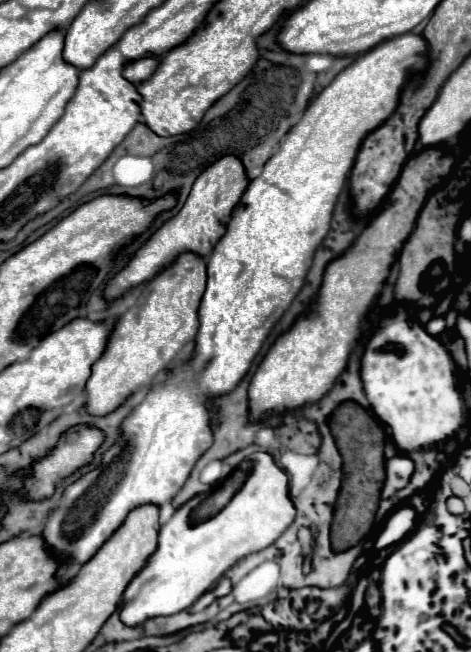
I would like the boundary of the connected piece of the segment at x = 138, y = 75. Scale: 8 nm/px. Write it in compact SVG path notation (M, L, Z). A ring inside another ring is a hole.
M146 54L144 58L138 58L134 62L126 62L126 66L122 70L122 76L132 84L140 84L140 82L148 80L150 74L154 74L154 70L158 68L158 62L160 62L158 56Z

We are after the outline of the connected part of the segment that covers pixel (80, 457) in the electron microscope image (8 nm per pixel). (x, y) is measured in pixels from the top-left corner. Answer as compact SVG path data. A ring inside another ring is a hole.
M78 426L78 428L68 430L68 432L62 436L60 444L58 444L44 460L40 460L40 462L34 464L34 478L32 478L32 480L26 480L26 486L24 486L22 494L24 494L26 498L30 498L30 500L50 498L50 496L54 494L56 484L58 484L62 478L70 476L74 470L78 470L80 466L84 466L84 464L88 464L88 462L92 460L94 452L96 452L96 448L102 444L102 440L104 440L104 434L102 434L98 428Z

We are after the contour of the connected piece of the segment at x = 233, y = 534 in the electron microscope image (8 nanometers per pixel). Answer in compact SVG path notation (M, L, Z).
M254 452L248 459L252 460L242 464L246 474L242 488L214 518L190 524L192 500L178 510L171 502L161 506L159 523L164 526L162 536L158 532L158 548L122 594L120 622L124 626L142 626L150 618L188 610L240 558L270 546L292 524L296 508L288 494L286 472L274 464L270 454Z

